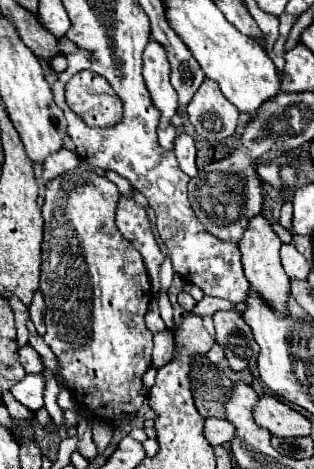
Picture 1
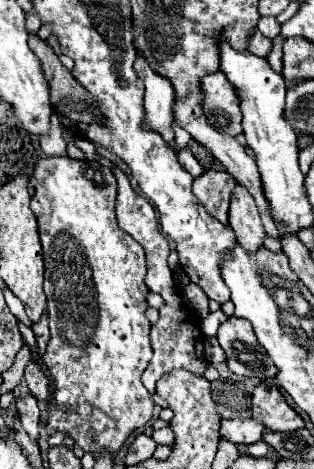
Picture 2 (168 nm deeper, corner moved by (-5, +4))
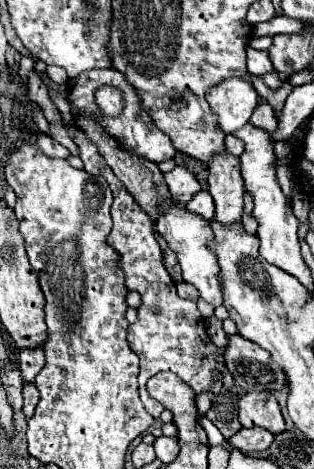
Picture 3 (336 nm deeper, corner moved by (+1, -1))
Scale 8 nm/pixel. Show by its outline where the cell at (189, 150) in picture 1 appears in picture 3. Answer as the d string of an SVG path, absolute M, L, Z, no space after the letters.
M174 167L172 171L164 173L164 179L168 183L170 193L180 201L180 203L188 203L194 195L194 191L200 191L200 183L198 179L186 169L186 167Z

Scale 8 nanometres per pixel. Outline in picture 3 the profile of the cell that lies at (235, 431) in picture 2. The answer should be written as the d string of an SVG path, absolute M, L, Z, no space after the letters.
M242 429L236 435L232 435L228 441L232 447L240 449L242 453L252 453L252 451L266 451L272 439L274 435L266 429Z

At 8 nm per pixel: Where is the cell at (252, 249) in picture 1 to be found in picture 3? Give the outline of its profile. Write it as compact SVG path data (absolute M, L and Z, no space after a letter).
M228 151L216 155L210 163L208 175L208 191L214 197L216 205L216 221L222 225L242 223L244 215L244 183L238 167L238 159L232 157Z

